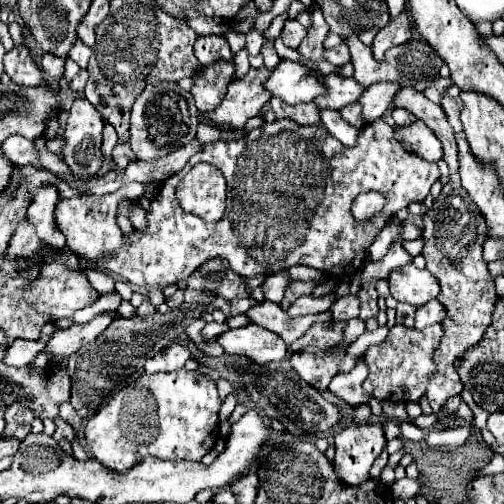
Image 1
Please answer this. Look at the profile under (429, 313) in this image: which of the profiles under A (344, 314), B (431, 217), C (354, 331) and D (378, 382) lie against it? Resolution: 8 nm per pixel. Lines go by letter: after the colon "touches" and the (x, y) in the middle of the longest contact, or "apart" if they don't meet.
A: apart
B: touches (443, 309)
C: apart
D: touches (425, 328)

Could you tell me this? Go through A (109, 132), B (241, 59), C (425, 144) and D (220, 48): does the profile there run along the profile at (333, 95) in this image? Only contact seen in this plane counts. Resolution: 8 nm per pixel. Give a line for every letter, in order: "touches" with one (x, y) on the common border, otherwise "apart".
A: apart
B: apart
C: apart
D: apart

